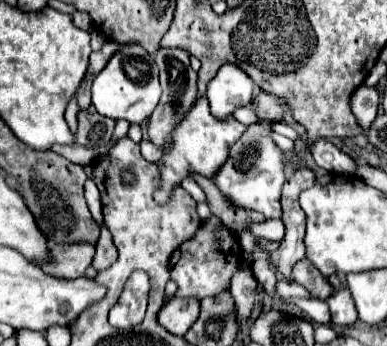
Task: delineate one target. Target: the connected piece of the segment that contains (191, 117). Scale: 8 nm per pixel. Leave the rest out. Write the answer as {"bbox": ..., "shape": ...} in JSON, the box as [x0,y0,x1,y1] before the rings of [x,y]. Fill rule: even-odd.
{"bbox":[153,98,247,204],"shape":[[[199,98],[195,108],[191,108],[191,112],[187,114],[187,120],[183,120],[183,124],[179,124],[179,132],[175,132],[173,148],[167,154],[163,154],[163,158],[157,162],[161,180],[153,194],[155,202],[167,204],[171,198],[171,192],[177,186],[181,186],[181,180],[191,176],[191,172],[201,174],[205,178],[213,178],[219,172],[219,168],[227,162],[229,148],[241,138],[241,134],[245,130],[247,130],[247,126],[243,126],[235,118],[223,120],[223,122],[215,120],[207,108],[207,98]]]}

